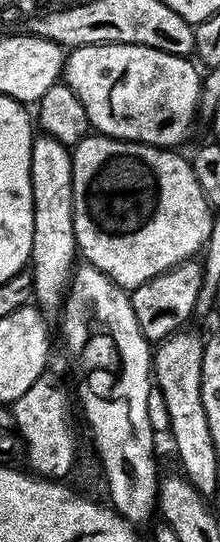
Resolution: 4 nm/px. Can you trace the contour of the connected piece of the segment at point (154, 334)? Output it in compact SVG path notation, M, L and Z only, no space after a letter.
M197 258L185 259L182 263L177 263L172 269L168 269L164 273L160 273L156 277L152 277L152 281L144 281L144 285L133 288L129 292L132 301L132 313L136 313L136 321L140 325L140 333L144 333L146 340L157 345L162 340L167 339L169 335L183 330L187 326L186 323L190 319L190 314L195 314L198 308L198 297L202 288L202 264Z

